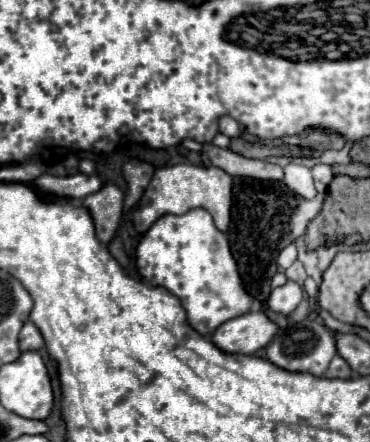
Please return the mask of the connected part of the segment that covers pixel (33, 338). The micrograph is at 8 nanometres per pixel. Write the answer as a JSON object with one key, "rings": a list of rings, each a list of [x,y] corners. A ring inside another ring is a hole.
{"rings":[[[28,320],[20,332],[20,350],[28,352],[28,350],[40,350],[40,348],[44,348],[44,338],[40,330]]]}

